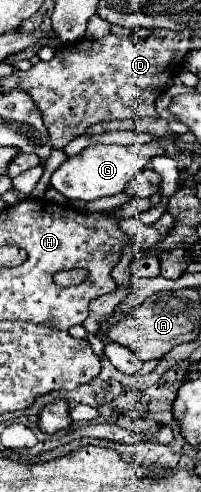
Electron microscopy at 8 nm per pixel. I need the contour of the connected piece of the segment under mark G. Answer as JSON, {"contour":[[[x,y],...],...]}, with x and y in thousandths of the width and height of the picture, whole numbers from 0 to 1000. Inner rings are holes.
{"contour":[[[448,293],[398,313],[348,317],[259,354],[249,374],[348,407],[478,407],[507,398],[567,398],[617,386],[617,378],[736,333],[756,317],[806,313],[776,293],[716,297],[587,297],[587,293]]]}

